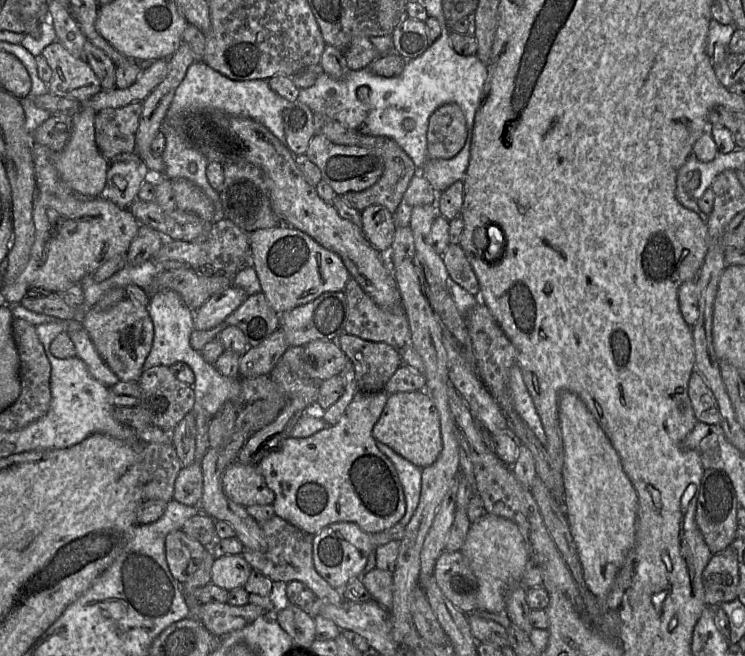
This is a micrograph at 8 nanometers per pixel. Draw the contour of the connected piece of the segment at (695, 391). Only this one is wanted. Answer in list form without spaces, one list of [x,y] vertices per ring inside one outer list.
[[[696,369],[691,374],[688,393],[697,420],[707,424],[720,425],[721,415],[718,402],[705,378]]]

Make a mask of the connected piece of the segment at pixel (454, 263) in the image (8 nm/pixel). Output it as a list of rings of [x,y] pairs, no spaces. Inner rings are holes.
[[[449,244],[442,257],[451,280],[479,296],[478,279],[460,245]]]

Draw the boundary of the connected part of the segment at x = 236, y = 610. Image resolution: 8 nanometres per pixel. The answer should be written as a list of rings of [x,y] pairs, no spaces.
[[[211,602],[200,604],[198,620],[216,636],[224,636],[253,622],[267,610],[256,604],[240,606],[227,602]]]

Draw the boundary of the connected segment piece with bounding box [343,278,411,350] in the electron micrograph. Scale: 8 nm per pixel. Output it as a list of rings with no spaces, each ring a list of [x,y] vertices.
[[[352,278],[346,283],[343,292],[348,305],[347,319],[344,328],[346,333],[370,341],[385,342],[397,350],[411,344],[411,330],[407,313],[402,302],[397,307],[382,308],[378,306]]]

